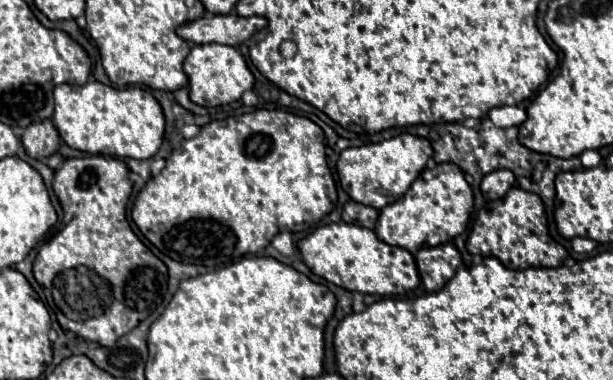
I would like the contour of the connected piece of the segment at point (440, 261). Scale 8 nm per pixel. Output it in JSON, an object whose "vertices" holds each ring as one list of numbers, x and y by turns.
{"vertices":[[450,243,440,247,424,247,414,257,420,271,420,281,426,287,426,291,438,291,440,287,444,287,444,283,456,273,458,265,462,265,458,249]]}

